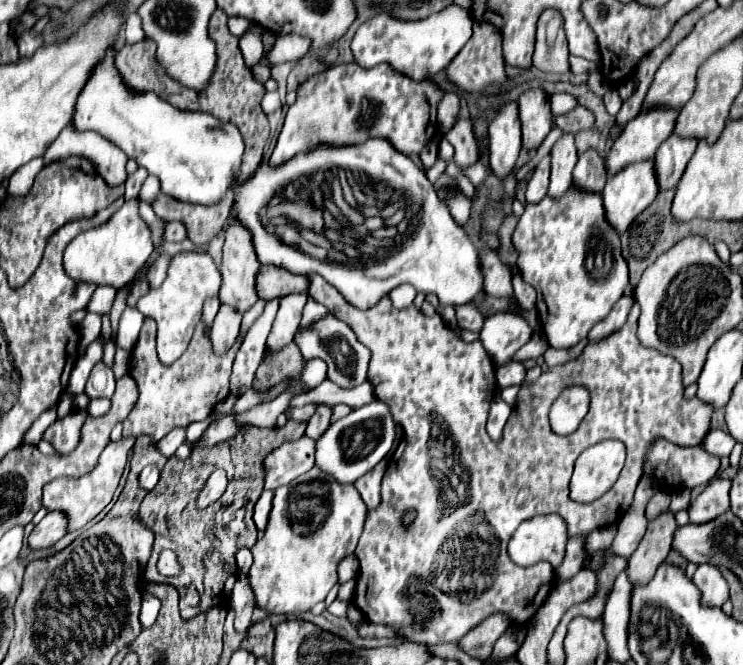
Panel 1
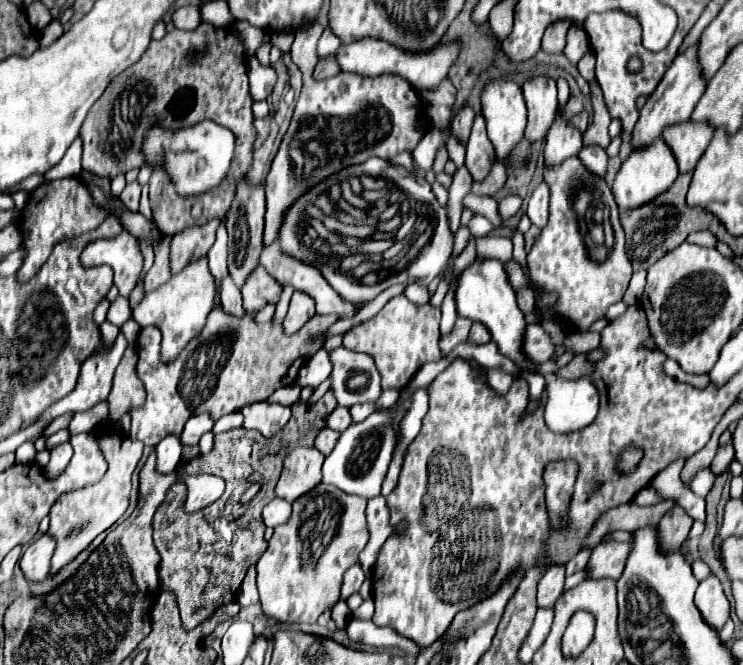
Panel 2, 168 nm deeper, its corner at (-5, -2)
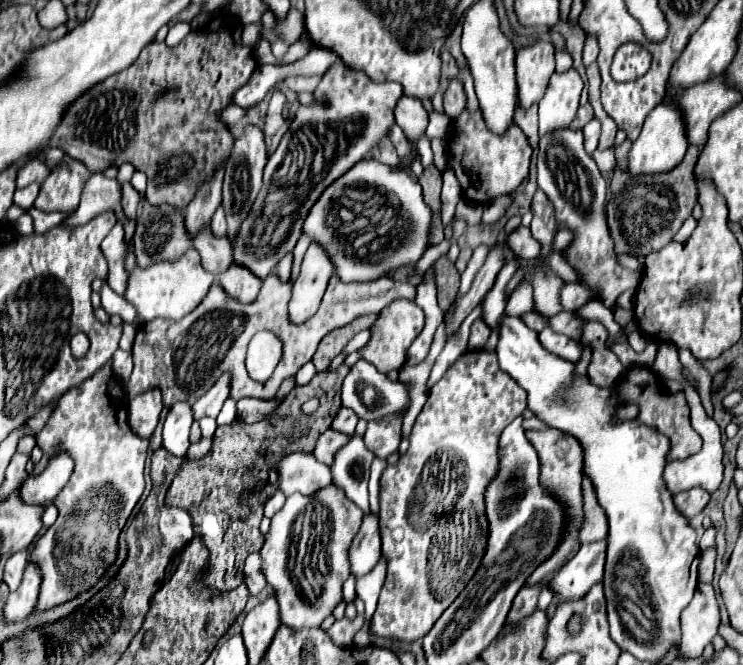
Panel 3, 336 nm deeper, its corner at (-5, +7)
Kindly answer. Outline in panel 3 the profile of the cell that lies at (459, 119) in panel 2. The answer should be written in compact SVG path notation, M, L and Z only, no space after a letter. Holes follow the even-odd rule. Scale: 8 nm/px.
M452 78L444 92L444 112L454 120L464 110L464 106L466 106L466 94L462 82L458 78Z

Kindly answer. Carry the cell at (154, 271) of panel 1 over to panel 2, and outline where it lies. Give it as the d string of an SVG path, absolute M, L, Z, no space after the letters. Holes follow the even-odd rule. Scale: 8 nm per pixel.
M210 221L204 227L188 227L176 233L170 241L170 271L176 275L188 263L206 257L208 249L214 245L216 227L220 221Z

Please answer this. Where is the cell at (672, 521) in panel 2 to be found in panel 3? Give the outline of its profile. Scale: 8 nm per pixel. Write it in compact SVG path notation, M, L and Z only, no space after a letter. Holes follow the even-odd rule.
M692 488L686 492L680 492L674 496L674 504L676 508L686 516L686 518L694 518L698 512L702 512L706 508L710 500L710 492L706 492L704 488Z

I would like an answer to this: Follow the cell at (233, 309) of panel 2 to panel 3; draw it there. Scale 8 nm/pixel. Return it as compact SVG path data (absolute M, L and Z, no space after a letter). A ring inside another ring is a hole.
M202 226L194 238L194 248L202 258L204 270L210 274L220 274L232 266L232 246L230 240L214 236L210 226Z

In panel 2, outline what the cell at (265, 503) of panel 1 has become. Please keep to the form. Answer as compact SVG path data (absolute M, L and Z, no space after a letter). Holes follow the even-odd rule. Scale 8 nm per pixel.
M272 499L264 511L262 511L262 519L266 527L276 527L280 523L284 523L290 517L290 503L284 499Z

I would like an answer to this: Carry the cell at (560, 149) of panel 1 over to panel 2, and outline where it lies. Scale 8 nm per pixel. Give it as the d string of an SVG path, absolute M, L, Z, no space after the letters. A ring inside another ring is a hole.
M556 117L554 125L550 127L546 135L544 145L544 159L546 165L556 167L556 163L562 163L564 159L578 155L582 151L582 133L576 127L570 127L568 121L560 121Z

